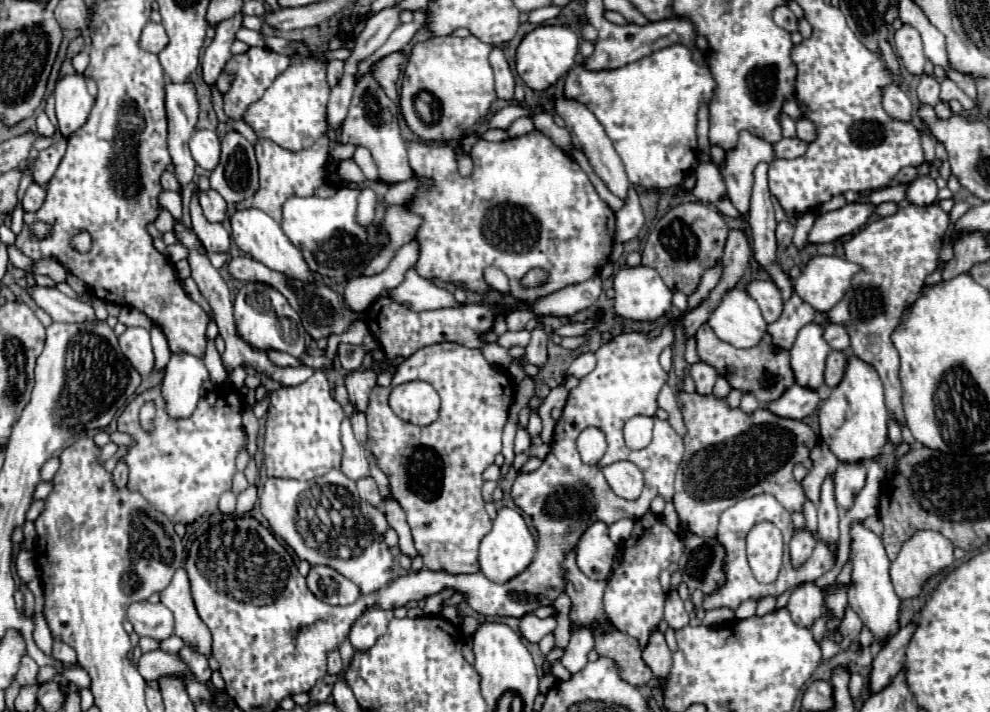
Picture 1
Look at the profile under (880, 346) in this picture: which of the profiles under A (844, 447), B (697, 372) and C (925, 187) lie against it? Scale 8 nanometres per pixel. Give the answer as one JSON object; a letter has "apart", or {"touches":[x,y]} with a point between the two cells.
{"A":{"touches":[877,376]},"B":"apart","C":{"touches":[923,205]}}

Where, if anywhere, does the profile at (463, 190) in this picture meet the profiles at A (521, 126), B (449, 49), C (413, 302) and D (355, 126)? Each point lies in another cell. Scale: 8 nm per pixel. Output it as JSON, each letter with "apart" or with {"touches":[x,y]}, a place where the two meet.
{"A":{"touches":[522,134]},"B":{"touches":[435,140]},"C":{"touches":[426,277]},"D":{"touches":[407,159]}}

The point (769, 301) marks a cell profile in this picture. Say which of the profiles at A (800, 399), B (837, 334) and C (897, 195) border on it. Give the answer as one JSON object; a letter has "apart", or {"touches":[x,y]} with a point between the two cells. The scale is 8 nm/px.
{"A":"apart","B":"apart","C":"apart"}

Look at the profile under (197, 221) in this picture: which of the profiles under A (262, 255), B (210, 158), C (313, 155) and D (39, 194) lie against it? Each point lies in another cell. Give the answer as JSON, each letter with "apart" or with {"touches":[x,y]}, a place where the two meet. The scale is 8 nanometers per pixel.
{"A":{"touches":[231,238]},"B":"apart","C":"apart","D":"apart"}

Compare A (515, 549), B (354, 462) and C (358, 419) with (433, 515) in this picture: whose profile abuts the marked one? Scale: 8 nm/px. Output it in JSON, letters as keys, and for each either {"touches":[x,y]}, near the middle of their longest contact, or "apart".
{"A":{"touches":[478,546]},"B":{"touches":[366,449]},"C":{"touches":[366,431]}}

